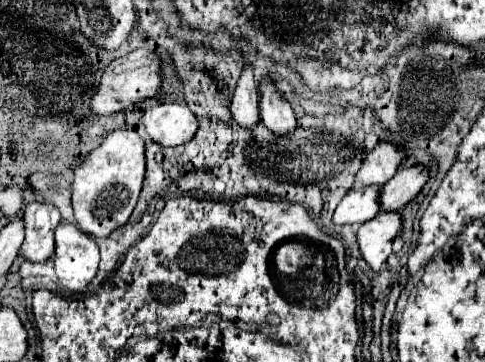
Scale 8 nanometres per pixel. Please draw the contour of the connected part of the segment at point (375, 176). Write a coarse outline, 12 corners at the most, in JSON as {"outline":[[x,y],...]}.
{"outline":[[379,143],[361,161],[355,185],[381,187],[403,153]]}

